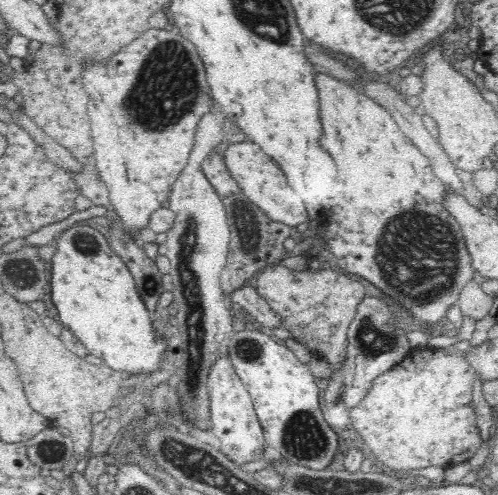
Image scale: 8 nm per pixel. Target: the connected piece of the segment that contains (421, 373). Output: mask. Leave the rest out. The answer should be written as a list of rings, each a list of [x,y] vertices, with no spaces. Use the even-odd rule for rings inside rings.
[[[469,340],[449,342],[449,347],[442,350],[434,349],[434,342],[424,350],[416,350],[406,355],[402,364],[396,365],[372,382],[369,394],[349,412],[353,432],[360,432],[364,444],[368,446],[374,456],[386,464],[388,468],[394,468],[394,474],[422,473],[424,468],[452,468],[464,460],[472,458],[476,450],[480,448],[482,439],[478,427],[476,427],[476,412],[472,402],[474,382],[476,374],[474,369],[461,358],[463,352],[469,347]]]

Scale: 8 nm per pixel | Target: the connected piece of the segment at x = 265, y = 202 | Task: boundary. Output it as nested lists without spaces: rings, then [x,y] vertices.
[[[242,138],[233,143],[232,146],[228,146],[222,157],[229,173],[237,181],[241,191],[260,209],[266,211],[272,219],[291,227],[296,227],[308,220],[306,209],[290,193],[290,186],[287,184],[282,169],[261,150],[258,144]]]

